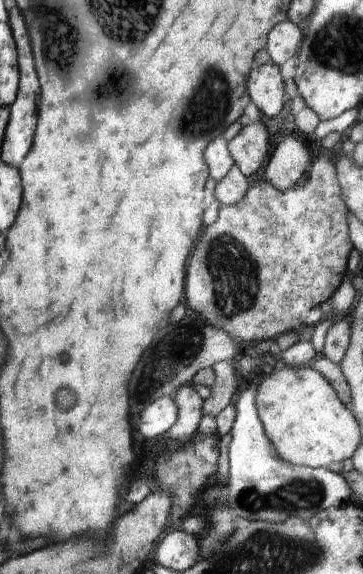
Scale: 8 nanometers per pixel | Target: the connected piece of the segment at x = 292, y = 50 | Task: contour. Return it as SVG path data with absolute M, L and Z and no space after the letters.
M281 22L277 24L269 36L267 36L267 50L271 56L271 62L278 67L289 58L297 55L302 41L301 31L293 22Z

